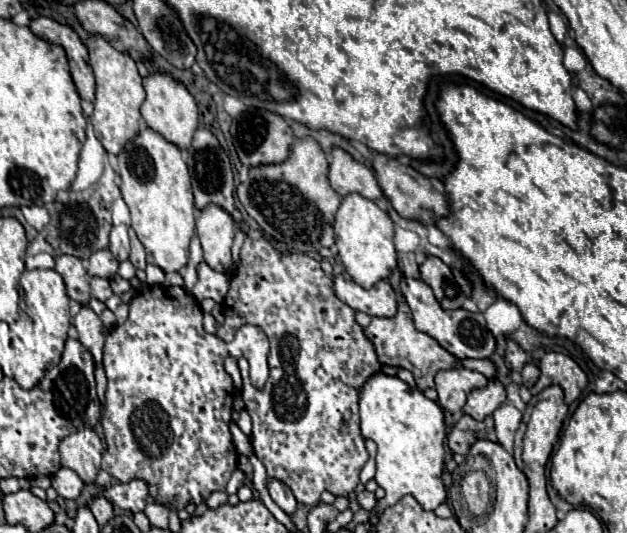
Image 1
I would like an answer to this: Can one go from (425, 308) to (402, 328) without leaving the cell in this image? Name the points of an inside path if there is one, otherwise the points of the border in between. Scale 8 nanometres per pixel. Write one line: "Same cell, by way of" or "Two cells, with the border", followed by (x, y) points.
Two cells, with the border (400, 297), (410, 307), (414, 326), (420, 332), (429, 334), (432, 338), (438, 340), (450, 354), (453, 354), (461, 361)

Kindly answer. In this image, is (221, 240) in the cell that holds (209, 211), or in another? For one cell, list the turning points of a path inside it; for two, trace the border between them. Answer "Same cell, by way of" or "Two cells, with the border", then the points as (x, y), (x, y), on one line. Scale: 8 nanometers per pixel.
Same cell, by way of (209, 227)

